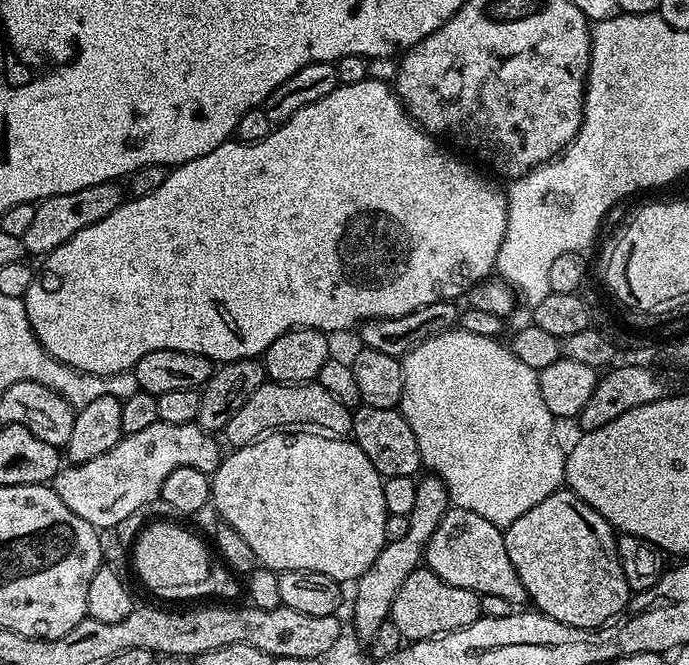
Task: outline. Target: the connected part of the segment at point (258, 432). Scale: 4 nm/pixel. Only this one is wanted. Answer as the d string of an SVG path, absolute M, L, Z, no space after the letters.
M266 382L242 402L242 406L226 422L222 433L223 439L228 439L227 447L235 450L253 444L262 436L267 436L277 430L288 430L293 426L307 426L312 430L319 430L325 434L347 437L352 430L353 409L342 406L322 386L315 382L307 384L277 384Z

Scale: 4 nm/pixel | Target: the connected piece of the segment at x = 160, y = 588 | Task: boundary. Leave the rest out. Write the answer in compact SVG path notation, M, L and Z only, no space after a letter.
M153 520L141 530L135 545L130 550L130 564L135 570L136 576L156 596L165 596L168 600L184 600L187 596L201 595L200 587L206 582L208 572L211 570L214 560L208 557L208 548L188 528L175 528L172 520Z

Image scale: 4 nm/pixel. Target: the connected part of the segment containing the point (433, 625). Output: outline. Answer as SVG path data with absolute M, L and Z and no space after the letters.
M421 566L414 570L414 574L410 574L410 578L406 578L406 582L402 582L402 590L398 590L392 603L390 620L401 632L403 639L411 642L465 628L480 617L480 596L477 593L450 586L450 582L442 582L438 574Z

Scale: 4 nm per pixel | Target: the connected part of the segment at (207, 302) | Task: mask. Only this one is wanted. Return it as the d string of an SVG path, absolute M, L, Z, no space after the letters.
M366 79L362 82L354 82L353 84L340 84L330 94L326 94L326 98L322 98L318 102L310 102L310 106L302 106L302 110L298 110L298 114L294 114L290 119L284 121L283 124L273 127L272 133L266 138L262 138L262 142L241 144L239 140L232 138L229 139L227 144L218 146L210 154L202 154L190 162L175 165L169 171L166 182L162 182L162 186L158 186L158 190L154 190L154 194L125 199L124 203L118 206L118 210L114 210L114 214L106 214L106 218L102 218L102 222L94 222L94 226L86 226L86 230L78 230L78 234L74 234L74 238L70 238L70 242L62 242L62 246L58 246L58 250L49 252L42 260L44 269L38 272L38 274L33 275L30 282L30 290L22 297L24 309L30 318L30 326L36 331L40 345L58 362L62 362L66 366L76 369L78 372L94 374L95 376L113 376L119 372L133 371L137 362L142 358L146 358L146 354L150 354L154 350L189 352L190 354L204 356L207 360L213 362L250 360L263 357L264 352L270 346L270 342L274 342L274 338L282 338L282 334L286 334L295 328L313 328L325 334L333 334L332 332L344 332L347 328L353 327L352 329L355 329L366 320L398 318L402 314L410 314L414 310L418 310L422 306L433 304L434 302L442 302L443 300L459 301L458 298L464 291L465 295L469 290L475 288L480 281L493 275L496 259L498 258L498 250L502 246L502 238L506 234L508 197L501 189L499 192L486 177L479 176L470 165L463 164L458 157L451 156L447 150L449 151L437 137L425 132L408 115L408 111L404 109L404 103L396 95L391 83L383 80Z

